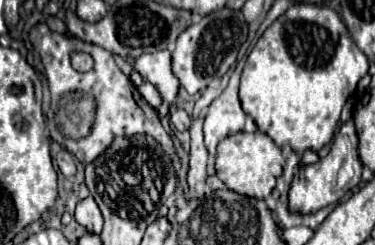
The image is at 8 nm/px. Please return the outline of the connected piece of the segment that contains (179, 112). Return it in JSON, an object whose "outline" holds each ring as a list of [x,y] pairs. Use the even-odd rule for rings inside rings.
{"outline":[[[176,108],[172,114],[170,114],[170,122],[176,126],[178,132],[184,132],[190,128],[190,116],[182,110],[182,108]]]}

